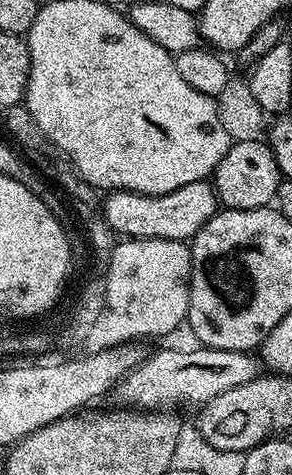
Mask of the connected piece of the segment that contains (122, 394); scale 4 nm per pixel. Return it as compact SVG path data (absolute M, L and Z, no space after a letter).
M159 350L156 354L148 353L135 369L130 370L115 387L114 397L119 397L124 407L138 408L144 412L167 412L171 406L192 406L198 408L204 402L213 400L213 396L221 396L221 392L229 392L229 388L237 388L256 377L255 362L250 353L242 350Z

